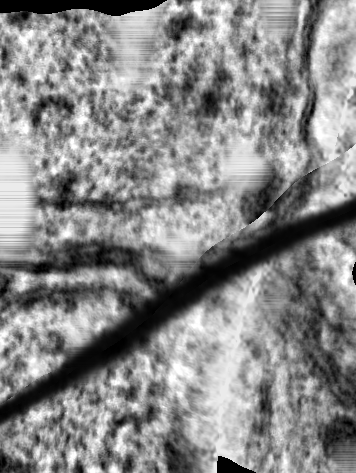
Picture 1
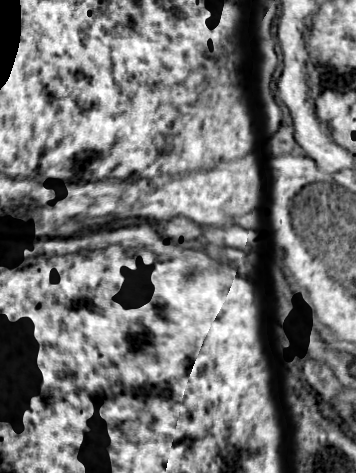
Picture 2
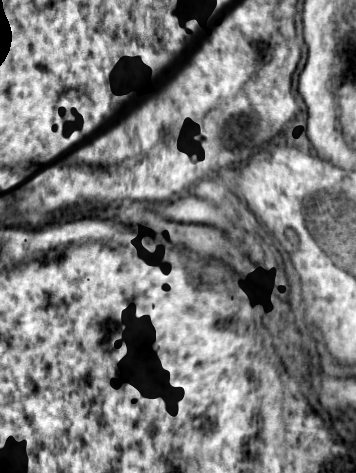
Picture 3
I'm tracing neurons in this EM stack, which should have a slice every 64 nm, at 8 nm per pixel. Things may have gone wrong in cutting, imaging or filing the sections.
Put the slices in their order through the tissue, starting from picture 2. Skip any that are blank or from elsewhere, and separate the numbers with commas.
2, 1, 3

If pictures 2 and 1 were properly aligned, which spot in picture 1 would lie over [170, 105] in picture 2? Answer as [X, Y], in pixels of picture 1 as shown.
[140, 132]

